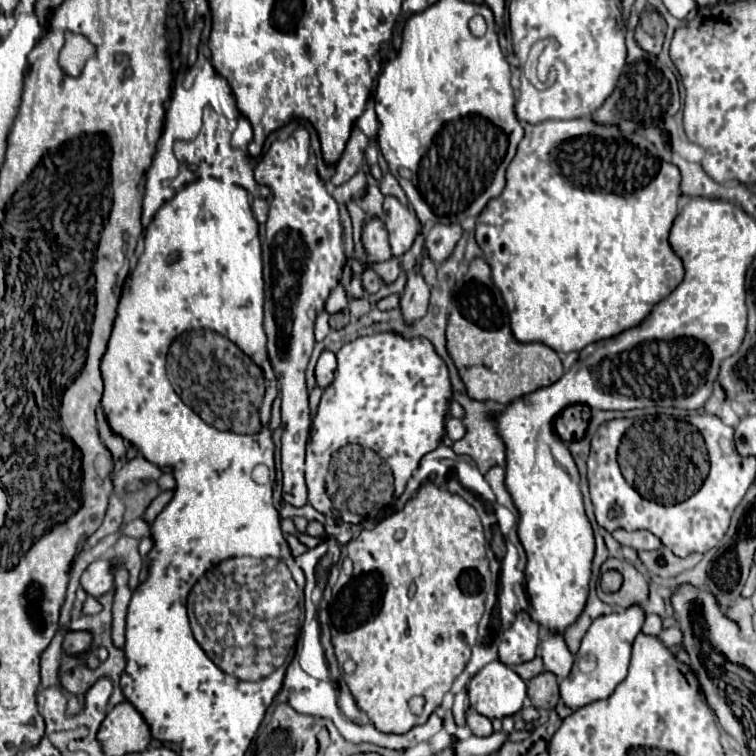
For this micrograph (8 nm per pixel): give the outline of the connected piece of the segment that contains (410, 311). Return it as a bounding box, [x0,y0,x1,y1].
[400,269,430,323]

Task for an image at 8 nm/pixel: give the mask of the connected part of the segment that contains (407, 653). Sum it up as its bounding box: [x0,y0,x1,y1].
[330,481,490,733]

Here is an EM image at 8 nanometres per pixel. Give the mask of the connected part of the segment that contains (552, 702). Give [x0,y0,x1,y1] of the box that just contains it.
[528,673,560,711]

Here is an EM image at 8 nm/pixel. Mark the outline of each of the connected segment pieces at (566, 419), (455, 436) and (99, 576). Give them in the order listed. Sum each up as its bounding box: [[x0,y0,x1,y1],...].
[[558,405,590,441],[444,415,464,441],[80,559,114,599]]

